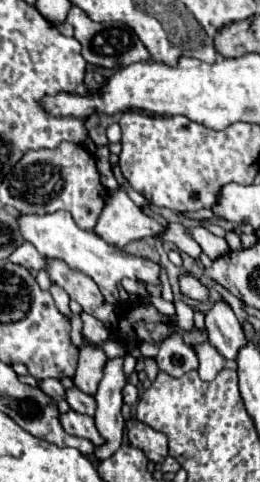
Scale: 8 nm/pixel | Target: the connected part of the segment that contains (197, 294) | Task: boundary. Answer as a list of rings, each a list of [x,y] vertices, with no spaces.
[[[181,276],[179,280],[181,284],[181,292],[185,296],[191,296],[195,300],[205,300],[207,298],[207,290],[201,286],[201,282],[197,278],[191,278],[191,276]]]

